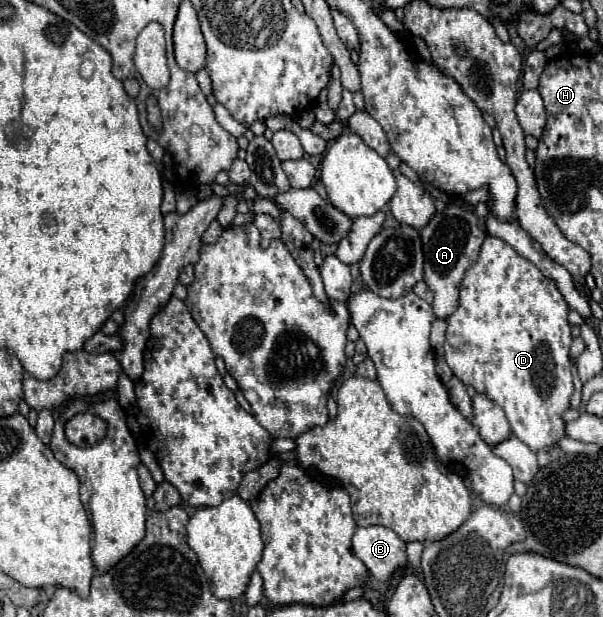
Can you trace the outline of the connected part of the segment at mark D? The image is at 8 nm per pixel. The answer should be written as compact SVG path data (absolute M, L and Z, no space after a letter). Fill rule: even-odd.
M488 235L478 261L466 271L460 285L456 311L446 317L446 363L464 385L474 387L482 395L486 393L488 399L504 409L512 435L526 443L534 453L540 449L552 449L554 443L564 437L562 413L568 409L574 389L572 361L568 357L572 343L568 311L570 307L562 293L558 293L554 281L550 281L536 265L520 257L506 241Z

